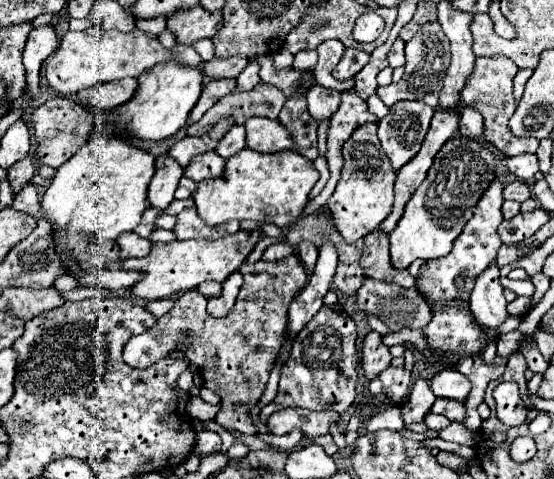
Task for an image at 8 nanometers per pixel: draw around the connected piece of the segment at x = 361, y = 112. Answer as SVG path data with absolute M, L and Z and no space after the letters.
M354 89L344 91L342 93L342 105L332 115L330 127L328 127L326 159L328 159L330 179L328 179L326 187L322 189L322 193L304 207L300 217L312 215L312 213L316 213L318 209L322 209L326 205L326 201L334 193L334 187L336 187L336 183L340 179L340 173L342 173L342 145L348 141L348 137L354 133L354 129L358 129L364 123L372 123L372 121L376 123L378 119L368 111L366 101L362 101Z

